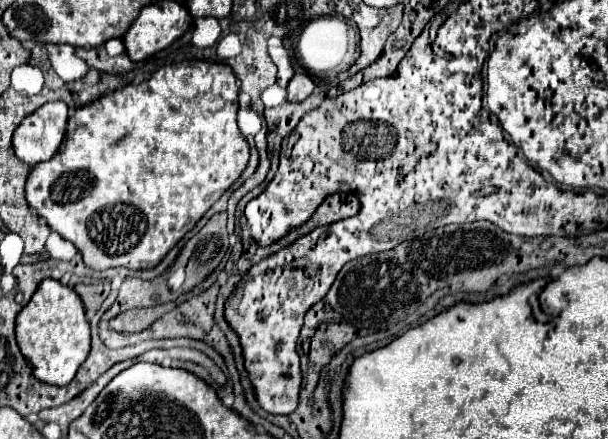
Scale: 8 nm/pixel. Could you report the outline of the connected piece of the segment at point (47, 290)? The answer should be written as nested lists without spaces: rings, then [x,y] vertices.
[[[44,279],[30,303],[16,317],[16,341],[38,381],[68,385],[90,351],[90,325],[78,293],[56,279]]]

